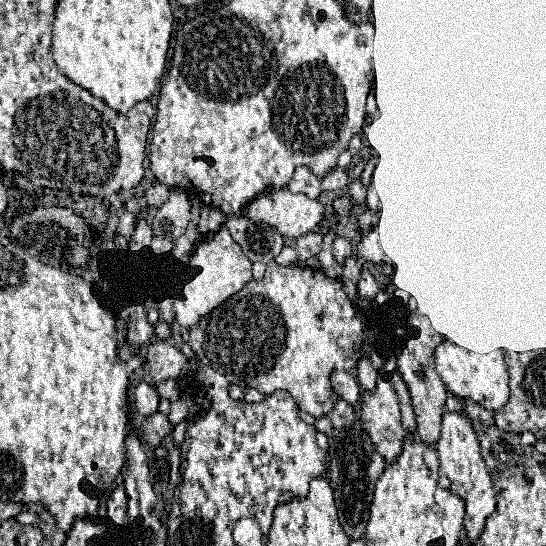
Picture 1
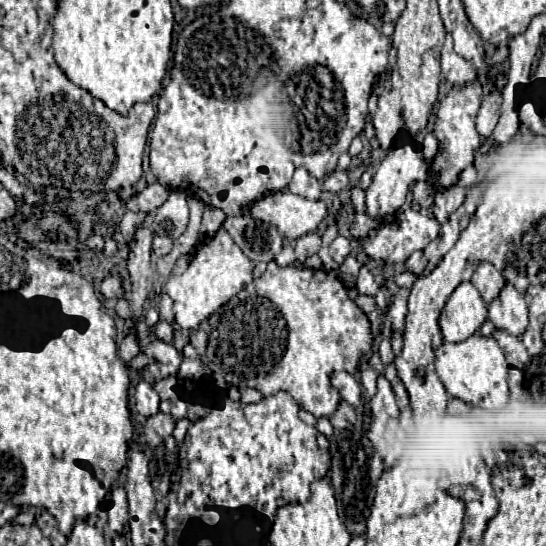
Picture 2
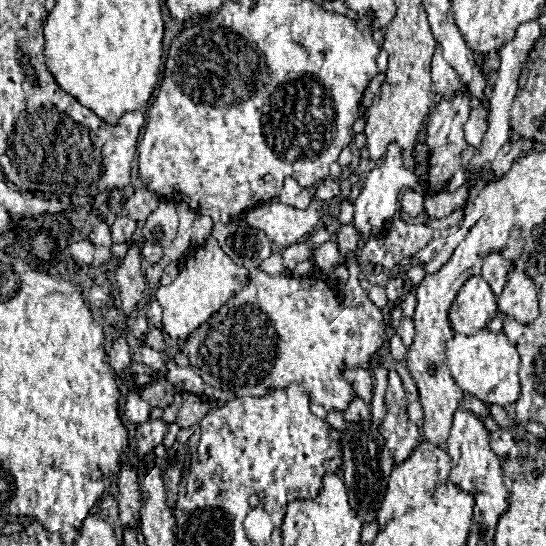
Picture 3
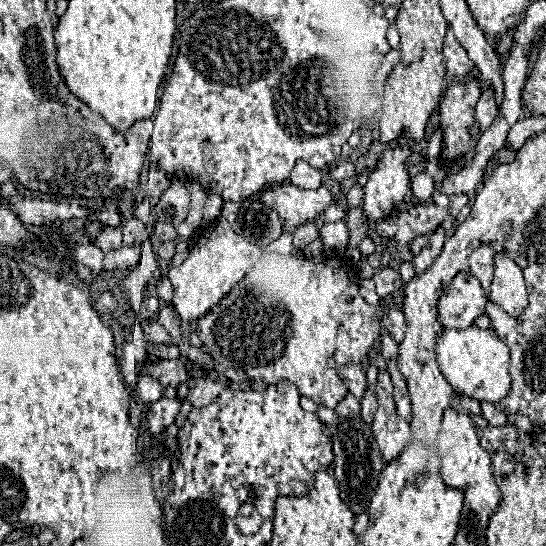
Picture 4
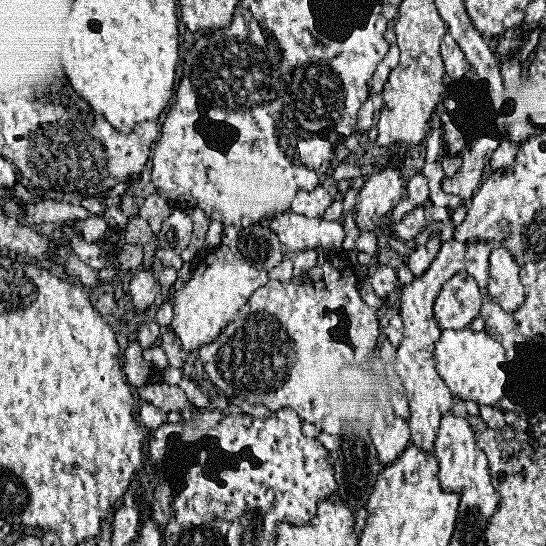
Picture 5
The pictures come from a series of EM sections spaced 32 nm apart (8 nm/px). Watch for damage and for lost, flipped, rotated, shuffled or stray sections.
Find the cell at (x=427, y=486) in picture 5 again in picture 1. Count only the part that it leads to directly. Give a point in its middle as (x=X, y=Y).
(x=415, y=526)

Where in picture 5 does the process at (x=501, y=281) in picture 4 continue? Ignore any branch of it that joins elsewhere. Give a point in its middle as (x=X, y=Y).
(x=504, y=286)

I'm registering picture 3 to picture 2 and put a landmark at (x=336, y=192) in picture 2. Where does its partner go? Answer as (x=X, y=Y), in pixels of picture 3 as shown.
(x=325, y=200)

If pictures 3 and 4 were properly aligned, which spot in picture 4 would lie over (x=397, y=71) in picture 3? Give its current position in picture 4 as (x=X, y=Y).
(x=409, y=50)

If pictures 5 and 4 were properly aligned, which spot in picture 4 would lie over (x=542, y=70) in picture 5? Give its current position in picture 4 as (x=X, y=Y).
(x=545, y=70)

